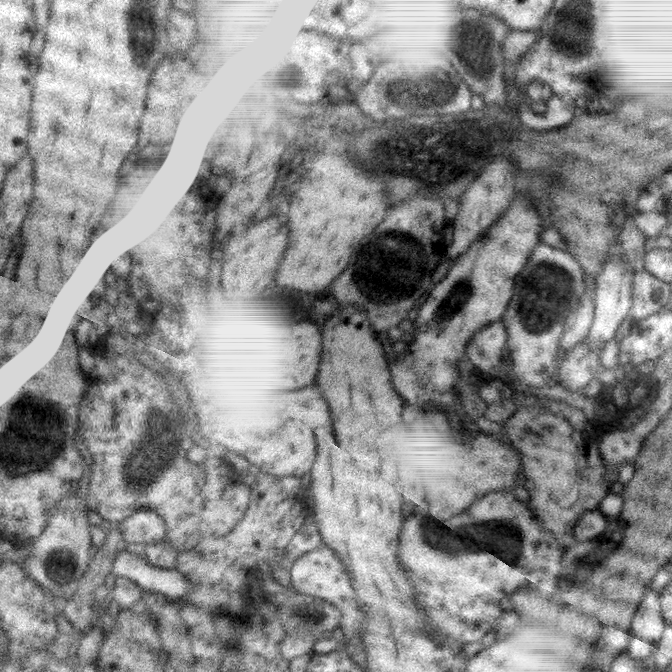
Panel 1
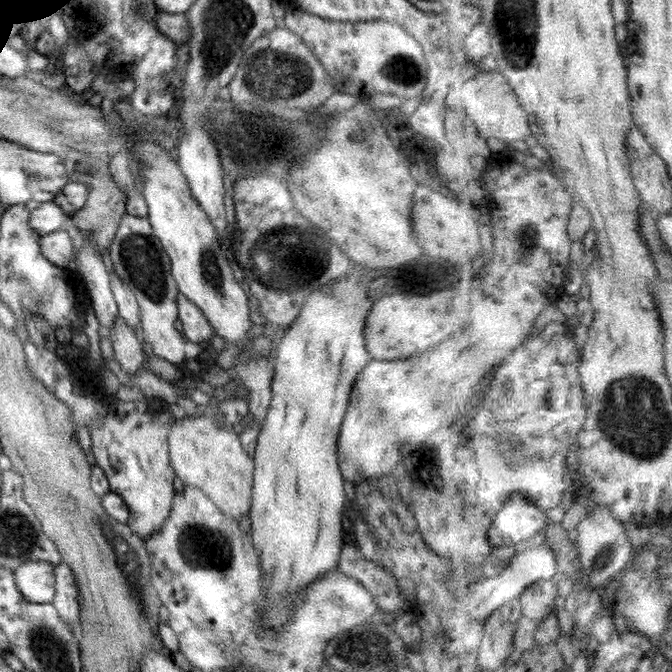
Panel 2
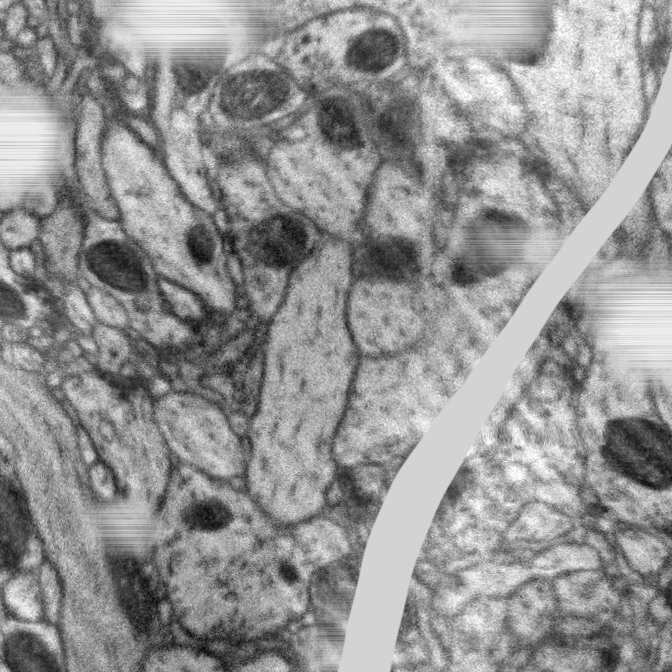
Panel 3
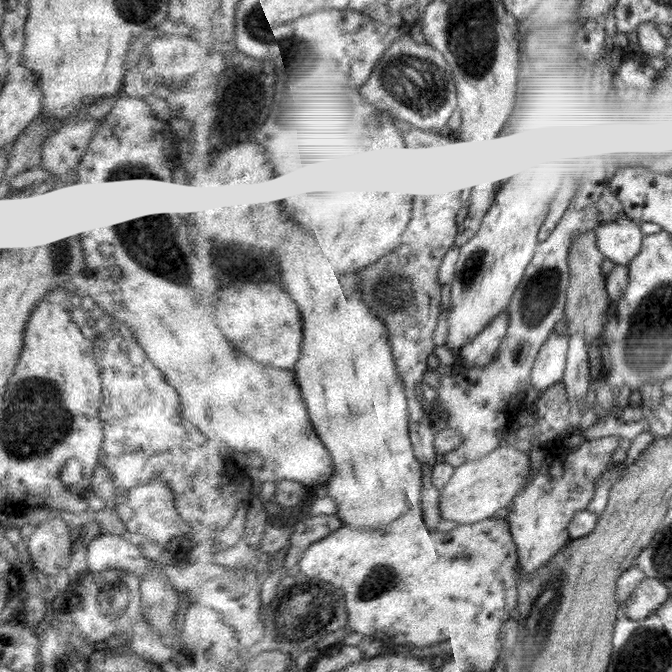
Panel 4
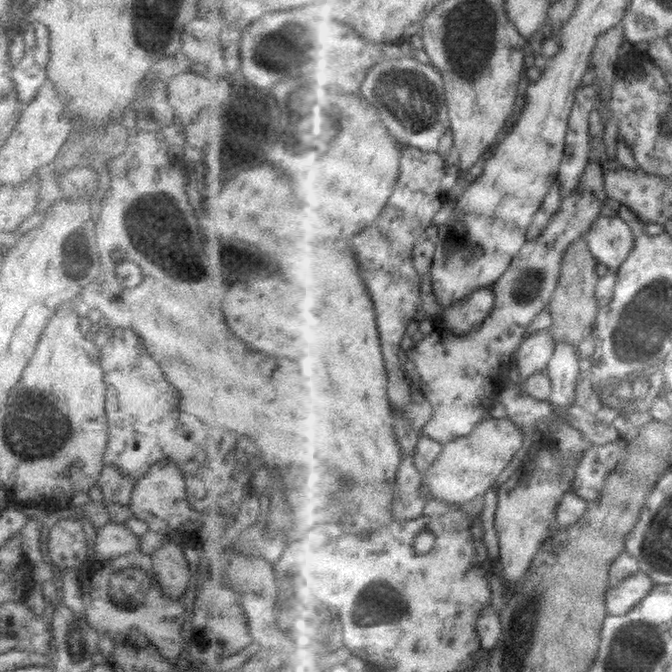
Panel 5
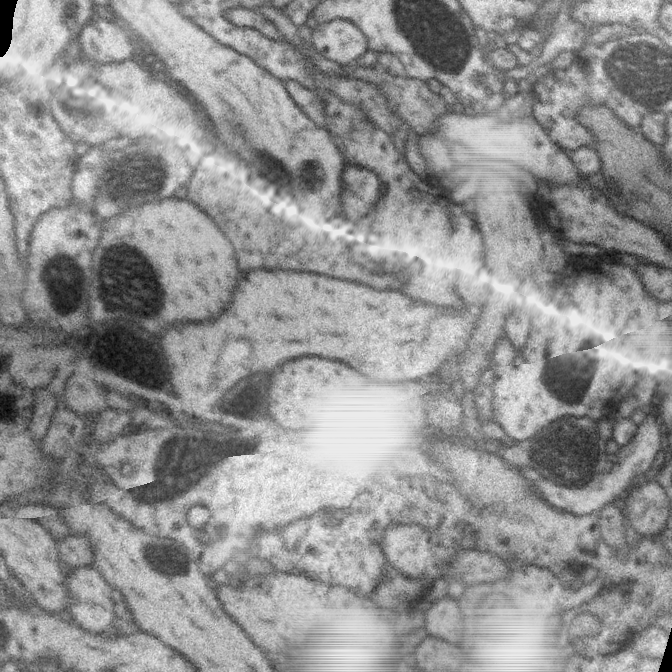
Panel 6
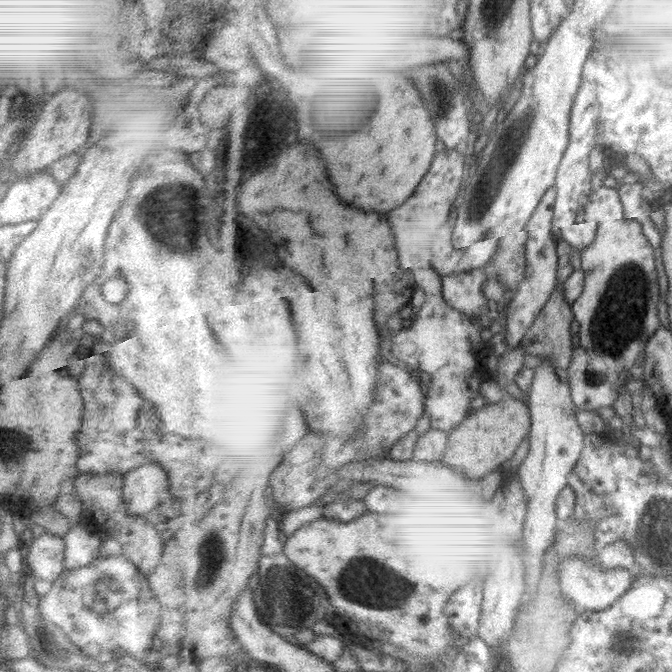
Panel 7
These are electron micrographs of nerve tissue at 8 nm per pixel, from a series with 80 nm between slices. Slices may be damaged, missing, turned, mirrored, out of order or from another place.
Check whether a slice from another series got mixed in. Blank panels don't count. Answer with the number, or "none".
none

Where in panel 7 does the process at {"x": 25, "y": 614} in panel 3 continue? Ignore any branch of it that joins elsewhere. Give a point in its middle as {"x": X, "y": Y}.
{"x": 590, "y": 586}

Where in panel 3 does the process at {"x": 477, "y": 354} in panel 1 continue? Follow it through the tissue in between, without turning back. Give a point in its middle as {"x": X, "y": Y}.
{"x": 187, "y": 306}

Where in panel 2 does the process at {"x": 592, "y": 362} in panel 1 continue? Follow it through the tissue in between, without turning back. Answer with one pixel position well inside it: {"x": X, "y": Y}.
{"x": 127, "y": 350}

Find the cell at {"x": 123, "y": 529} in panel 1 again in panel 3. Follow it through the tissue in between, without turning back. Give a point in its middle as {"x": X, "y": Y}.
{"x": 542, "y": 522}

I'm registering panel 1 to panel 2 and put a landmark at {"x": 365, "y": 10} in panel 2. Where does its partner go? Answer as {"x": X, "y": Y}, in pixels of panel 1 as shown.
{"x": 331, "y": 20}

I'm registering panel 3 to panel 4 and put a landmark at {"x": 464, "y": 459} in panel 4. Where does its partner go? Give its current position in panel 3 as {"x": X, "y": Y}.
{"x": 211, "y": 403}

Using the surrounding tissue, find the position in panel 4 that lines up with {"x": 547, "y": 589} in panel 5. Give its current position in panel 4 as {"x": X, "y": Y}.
{"x": 559, "y": 594}

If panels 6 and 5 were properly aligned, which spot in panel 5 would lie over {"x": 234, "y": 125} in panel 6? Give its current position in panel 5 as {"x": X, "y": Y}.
{"x": 495, "y": 164}

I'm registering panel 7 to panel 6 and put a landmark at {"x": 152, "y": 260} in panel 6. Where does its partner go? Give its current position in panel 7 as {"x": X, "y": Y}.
{"x": 369, "y": 130}

